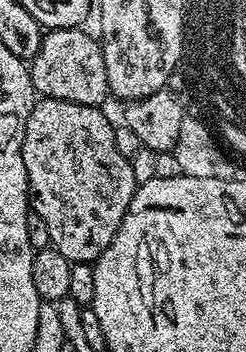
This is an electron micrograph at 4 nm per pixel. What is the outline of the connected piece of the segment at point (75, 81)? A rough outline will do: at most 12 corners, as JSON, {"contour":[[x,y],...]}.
{"contour":[[72,27],[42,36],[30,76],[39,96],[102,107],[99,40]]}

